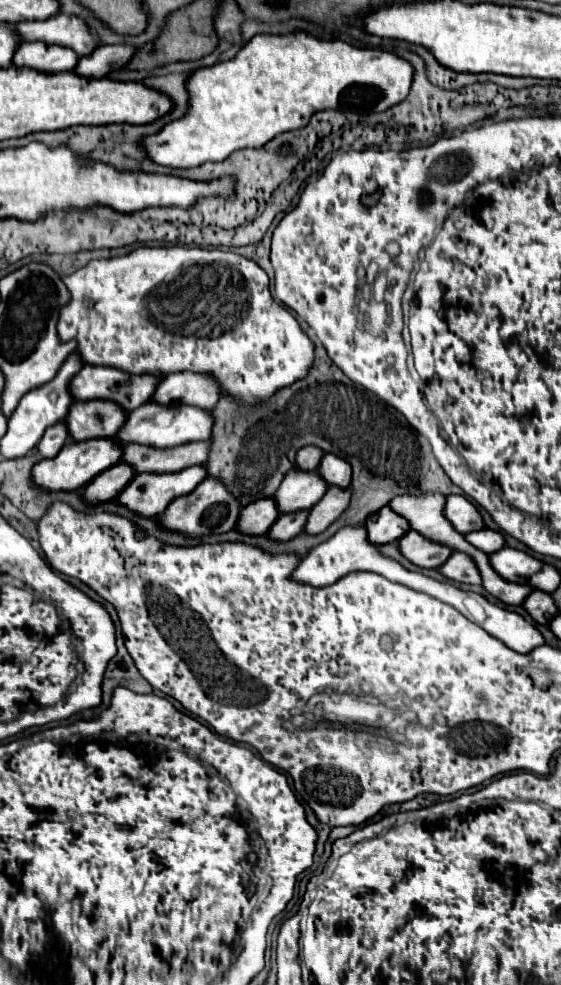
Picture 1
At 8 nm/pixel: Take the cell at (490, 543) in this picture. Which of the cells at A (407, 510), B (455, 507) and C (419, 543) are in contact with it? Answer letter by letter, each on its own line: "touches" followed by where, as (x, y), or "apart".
A: touches (471, 543)
B: touches (474, 530)
C: apart

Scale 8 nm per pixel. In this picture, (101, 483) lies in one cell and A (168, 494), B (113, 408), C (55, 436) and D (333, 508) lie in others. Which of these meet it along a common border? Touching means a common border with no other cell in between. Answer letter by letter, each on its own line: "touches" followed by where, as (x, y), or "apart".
A: touches (127, 485)
B: apart
C: apart
D: apart

